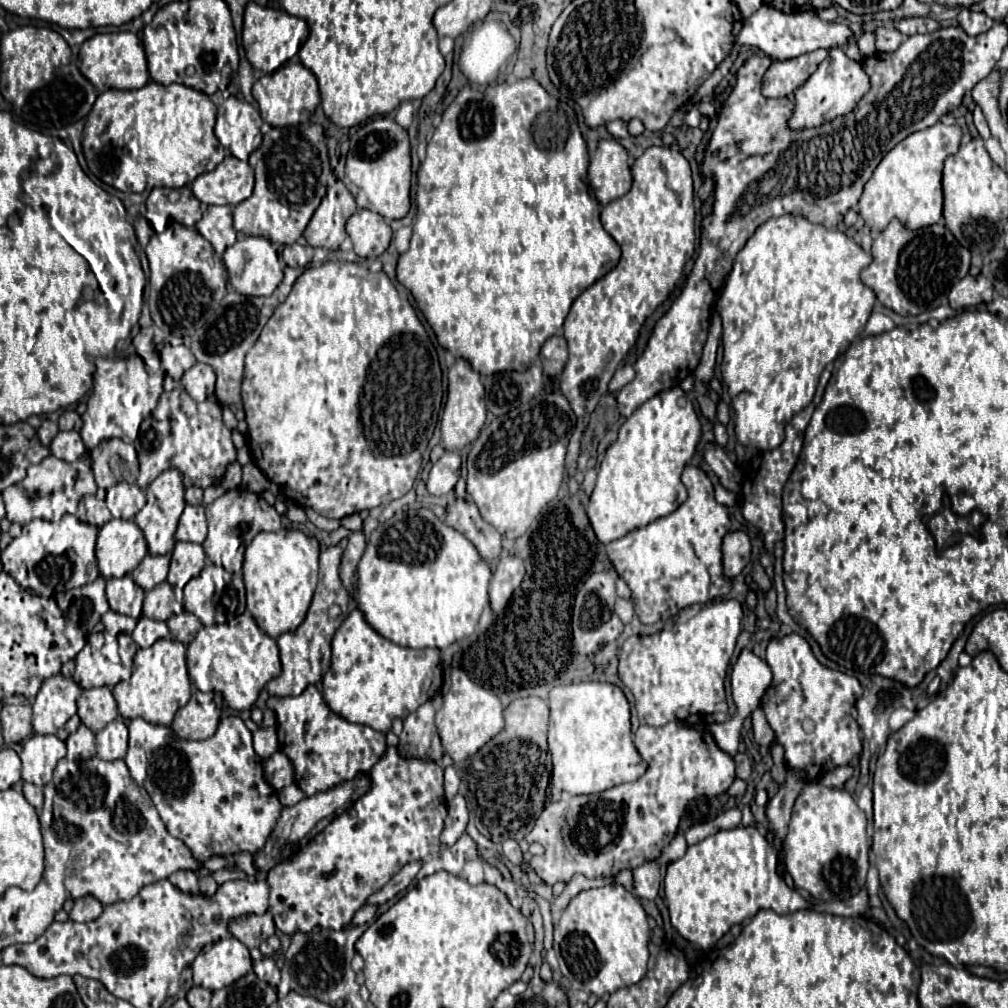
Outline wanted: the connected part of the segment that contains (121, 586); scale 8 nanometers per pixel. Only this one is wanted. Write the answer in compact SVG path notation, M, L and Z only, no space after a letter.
M124 575L120 579L108 579L106 597L112 611L134 618L141 616L145 591L134 583L132 575Z

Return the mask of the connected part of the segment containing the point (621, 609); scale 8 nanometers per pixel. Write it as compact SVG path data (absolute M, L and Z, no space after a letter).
M618 597L616 599L616 615L622 619L622 623L630 623L632 617L634 617L634 607L628 599L622 599Z

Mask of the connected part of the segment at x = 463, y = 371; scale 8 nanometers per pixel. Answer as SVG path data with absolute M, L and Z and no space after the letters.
M458 359L448 371L448 399L442 415L442 443L448 451L460 451L468 443L474 443L482 425L486 423L487 408L484 403L484 385L480 381L480 373L470 369L466 359Z

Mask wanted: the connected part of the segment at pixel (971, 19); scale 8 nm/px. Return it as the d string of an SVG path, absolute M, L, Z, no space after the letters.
M960 9L958 13L958 25L968 33L968 35L980 35L986 33L994 21L986 13L972 13L970 9Z

